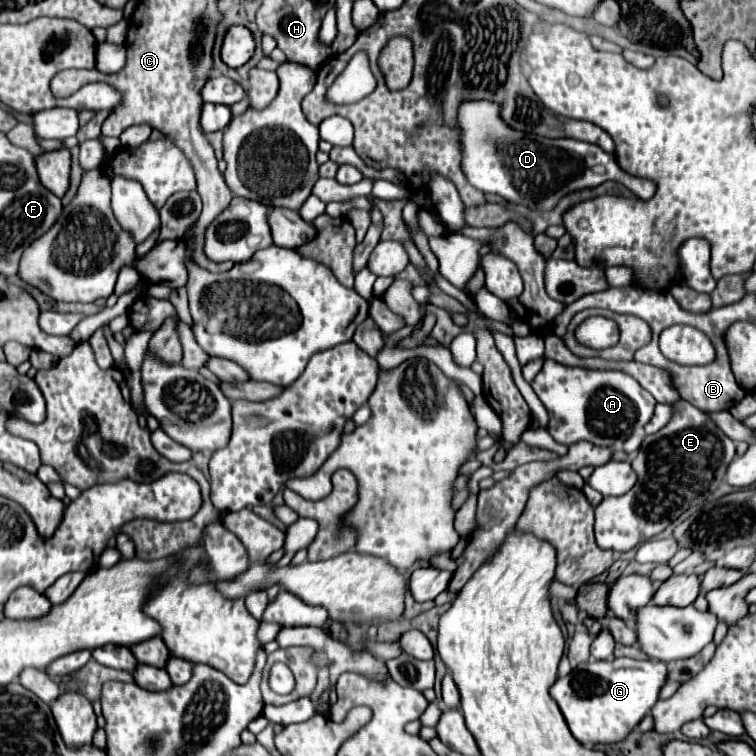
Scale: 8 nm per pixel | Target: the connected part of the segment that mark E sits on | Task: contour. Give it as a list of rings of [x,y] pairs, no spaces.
[[[684,400],[674,402],[674,412],[668,424],[660,432],[646,436],[638,450],[638,456],[632,460],[632,466],[638,472],[636,486],[628,490],[624,496],[602,498],[602,502],[594,508],[596,510],[596,544],[604,550],[628,552],[634,546],[646,542],[648,538],[660,534],[682,512],[702,504],[708,498],[708,494],[712,494],[724,482],[728,464],[734,460],[734,456],[736,456],[736,442],[730,440],[702,410],[698,410],[696,406]]]

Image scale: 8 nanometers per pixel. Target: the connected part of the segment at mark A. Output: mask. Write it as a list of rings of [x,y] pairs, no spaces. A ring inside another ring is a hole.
[[[544,360],[542,370],[532,380],[532,388],[548,410],[548,432],[564,446],[580,440],[596,446],[618,446],[634,432],[636,424],[642,428],[650,422],[656,406],[652,394],[622,370],[566,368],[558,362]]]

